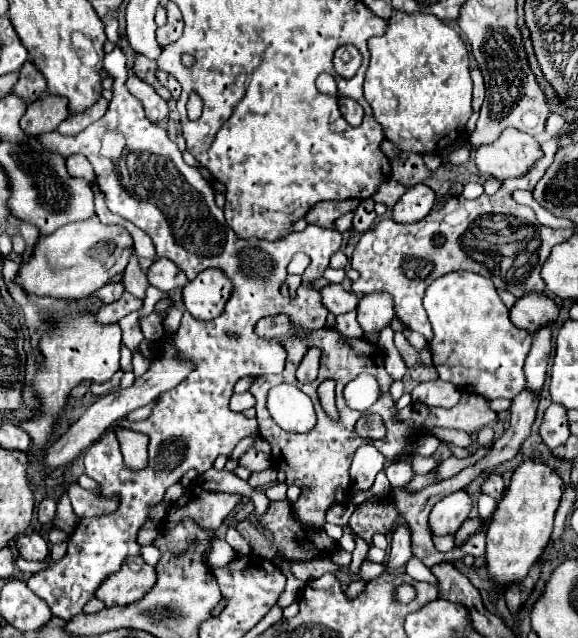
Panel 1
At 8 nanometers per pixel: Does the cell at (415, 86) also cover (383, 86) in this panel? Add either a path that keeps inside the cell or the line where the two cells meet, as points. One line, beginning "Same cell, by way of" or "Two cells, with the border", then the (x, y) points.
Same cell, by way of (398, 91)

